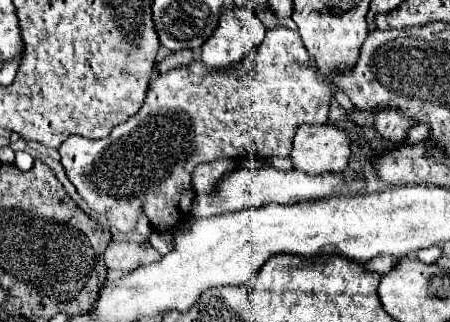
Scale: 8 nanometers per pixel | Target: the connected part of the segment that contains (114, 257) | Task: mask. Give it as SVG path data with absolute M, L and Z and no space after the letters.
M111 242L105 250L105 264L109 270L121 270L121 272L131 272L137 266L157 262L161 254L147 242L147 244L137 244L137 242Z

